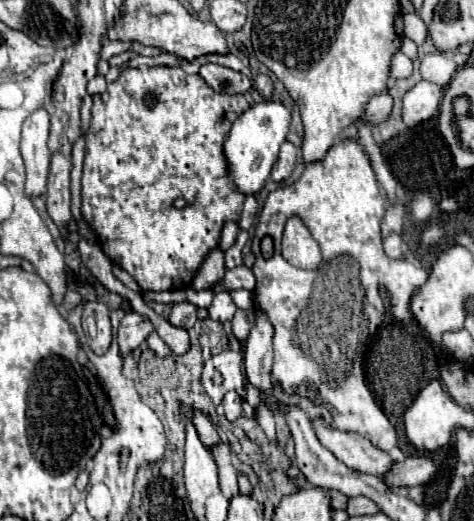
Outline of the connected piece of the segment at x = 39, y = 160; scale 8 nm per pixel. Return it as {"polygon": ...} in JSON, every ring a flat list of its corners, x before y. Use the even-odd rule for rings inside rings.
{"polygon":[[39,108,25,120,23,138,21,138,21,156,25,160,25,170,27,170,25,192,29,196,45,194,47,174,51,164,47,136,49,136,49,110]]}

